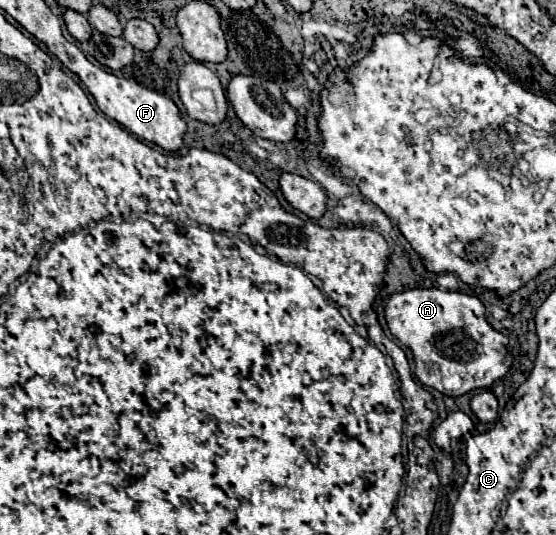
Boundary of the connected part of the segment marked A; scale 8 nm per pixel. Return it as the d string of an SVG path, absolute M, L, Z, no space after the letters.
M410 289L394 293L384 301L384 317L390 333L414 355L414 375L426 387L434 387L453 398L472 389L490 387L496 379L504 377L512 365L506 349L508 339L490 327L484 311L478 297L440 289Z

